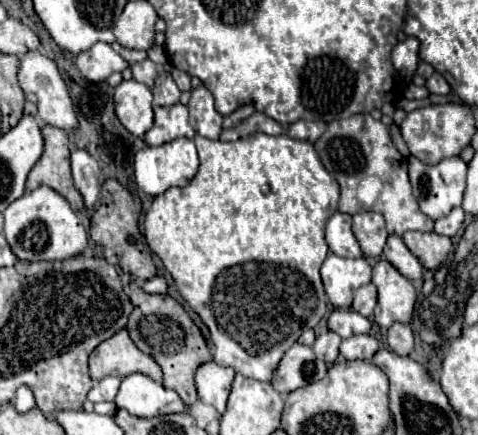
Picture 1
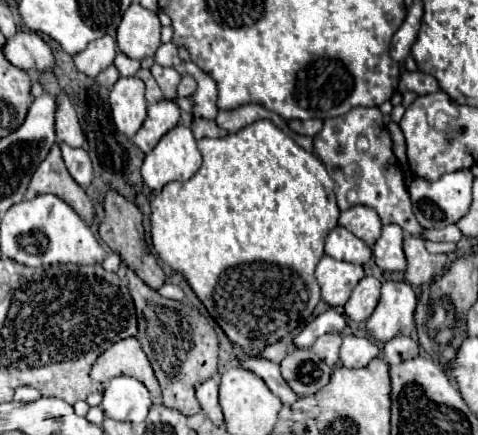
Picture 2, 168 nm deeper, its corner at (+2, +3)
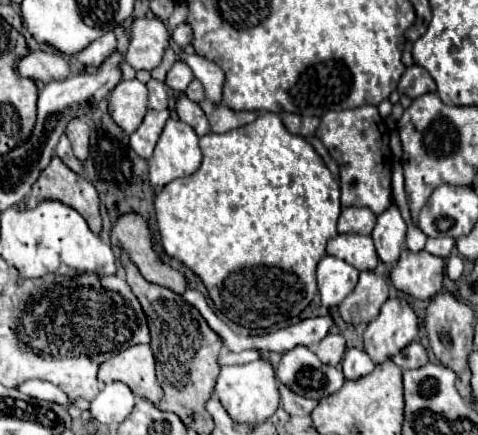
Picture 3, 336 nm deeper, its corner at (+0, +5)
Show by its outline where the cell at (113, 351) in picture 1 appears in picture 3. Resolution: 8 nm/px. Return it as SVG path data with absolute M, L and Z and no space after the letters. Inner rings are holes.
M135 344L111 356L99 366L97 378L105 384L115 380L125 382L137 396L147 398L155 406L159 406L163 396L163 390L155 378L155 358L149 344Z

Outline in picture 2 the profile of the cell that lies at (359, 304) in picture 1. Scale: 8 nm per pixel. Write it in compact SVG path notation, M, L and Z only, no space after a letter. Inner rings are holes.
M365 276L353 290L351 298L345 304L345 316L351 318L353 322L365 322L377 302L379 302L379 292L381 292L381 282L373 276Z

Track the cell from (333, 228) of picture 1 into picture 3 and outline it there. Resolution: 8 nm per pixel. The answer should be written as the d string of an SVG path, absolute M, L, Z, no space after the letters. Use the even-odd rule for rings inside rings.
M339 234L327 242L327 254L345 260L357 270L373 270L379 262L371 236Z

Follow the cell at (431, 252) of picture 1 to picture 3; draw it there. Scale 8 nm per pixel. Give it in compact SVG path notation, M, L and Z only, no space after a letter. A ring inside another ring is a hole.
M405 248L399 262L395 262L391 270L391 282L395 284L395 288L419 300L425 300L441 290L443 272L445 258L433 256L427 250L411 252L409 248Z

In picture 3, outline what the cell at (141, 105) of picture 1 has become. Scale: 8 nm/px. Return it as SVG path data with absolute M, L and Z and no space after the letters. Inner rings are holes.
M137 78L121 80L109 96L109 114L121 130L133 134L147 114L147 86Z

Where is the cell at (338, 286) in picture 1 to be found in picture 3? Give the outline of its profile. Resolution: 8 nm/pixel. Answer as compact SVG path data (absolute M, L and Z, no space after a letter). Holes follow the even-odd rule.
M325 256L317 266L317 284L321 294L321 304L331 308L339 306L347 294L357 286L359 270L339 260L335 256Z

